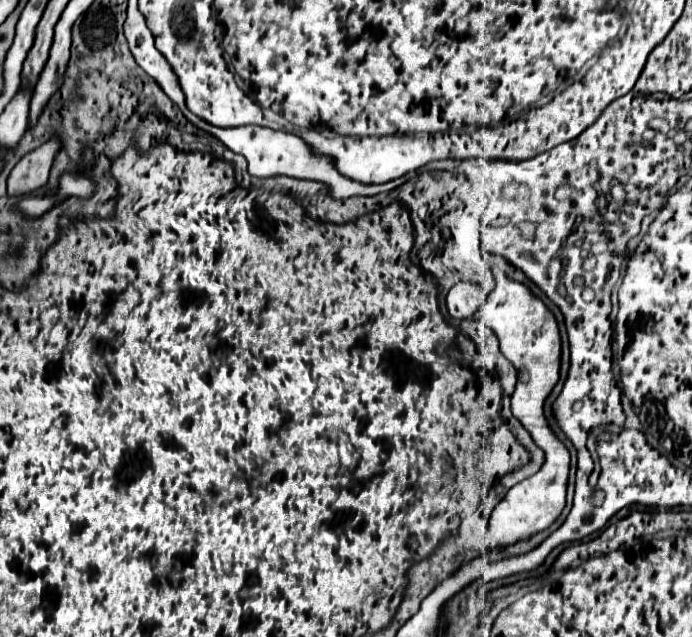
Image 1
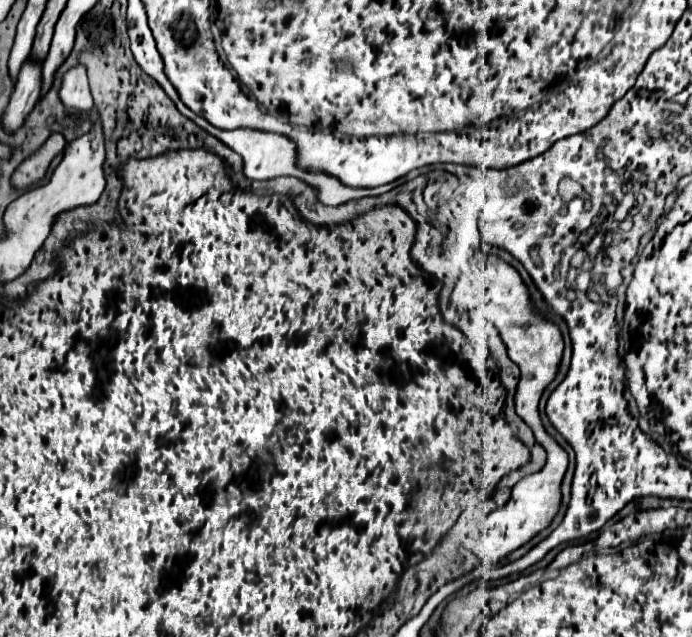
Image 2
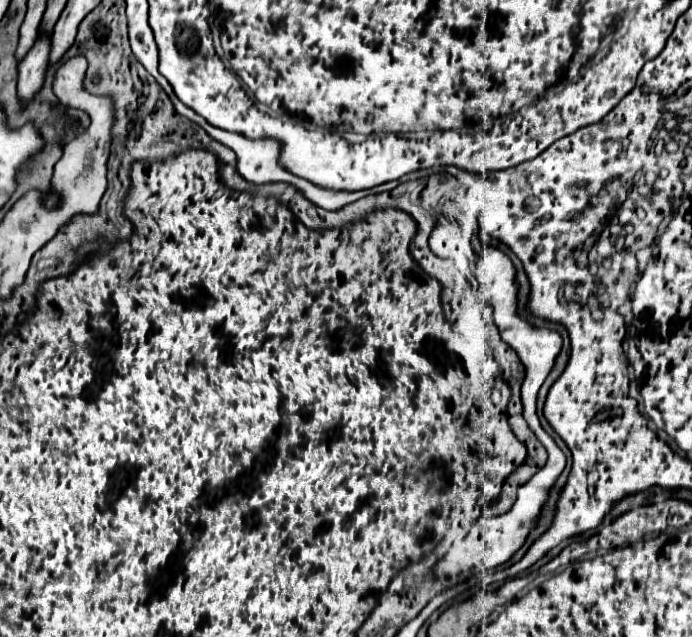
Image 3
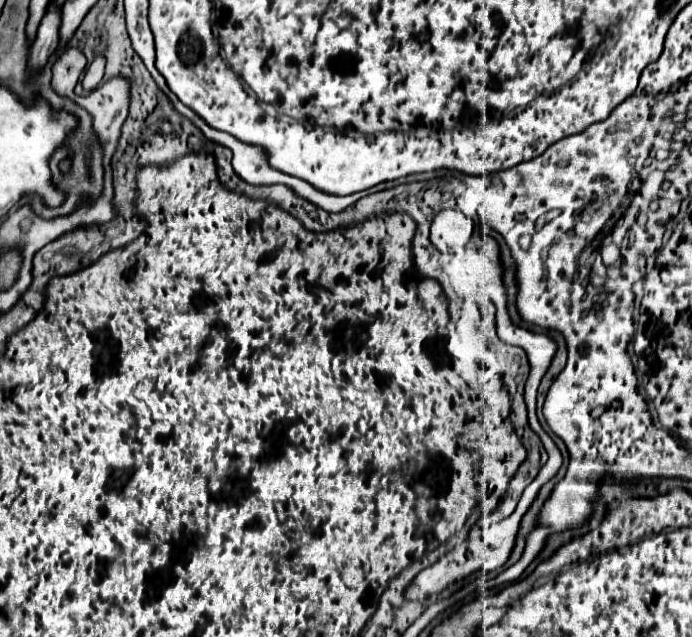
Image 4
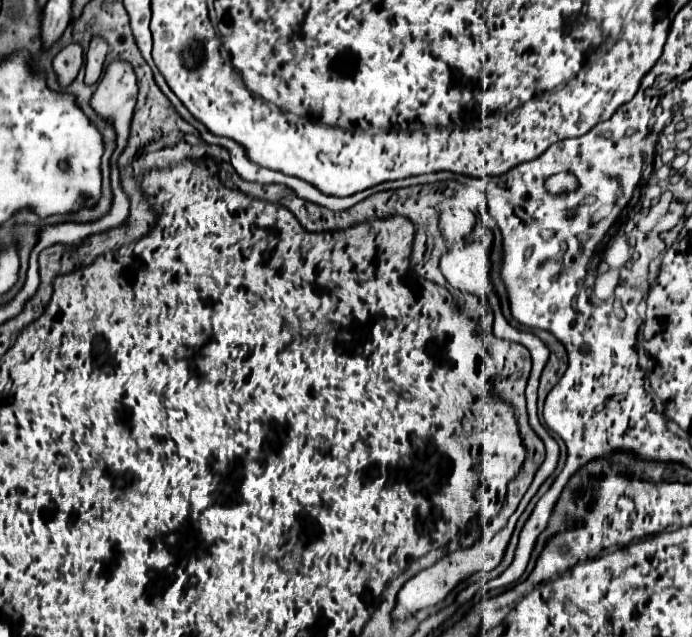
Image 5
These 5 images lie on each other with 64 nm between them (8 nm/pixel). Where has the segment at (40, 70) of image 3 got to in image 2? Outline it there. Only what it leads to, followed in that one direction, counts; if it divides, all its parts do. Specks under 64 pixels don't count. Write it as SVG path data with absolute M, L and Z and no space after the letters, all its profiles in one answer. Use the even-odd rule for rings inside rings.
M28 58L16 78L16 90L4 114L4 128L14 132L22 126L26 114L34 108L42 94L42 62Z

